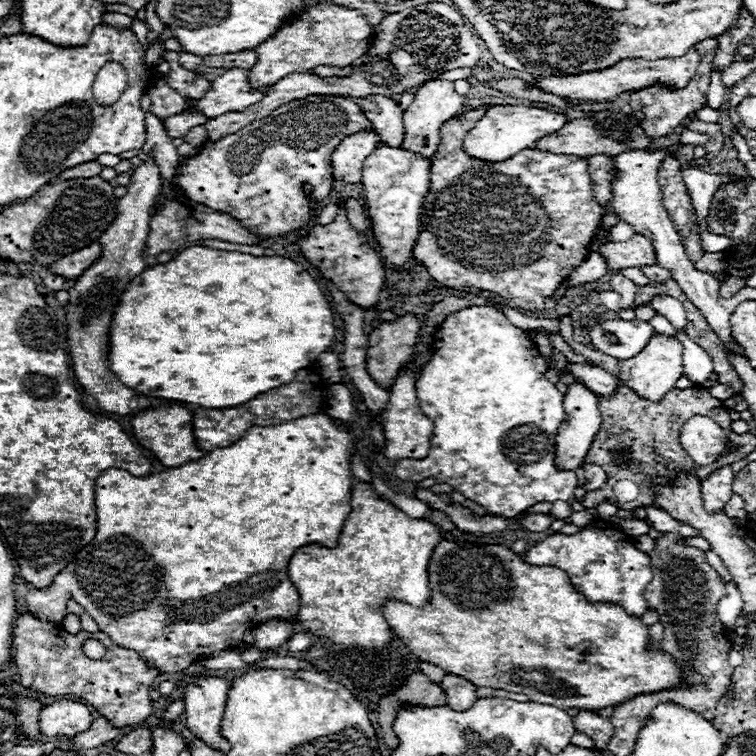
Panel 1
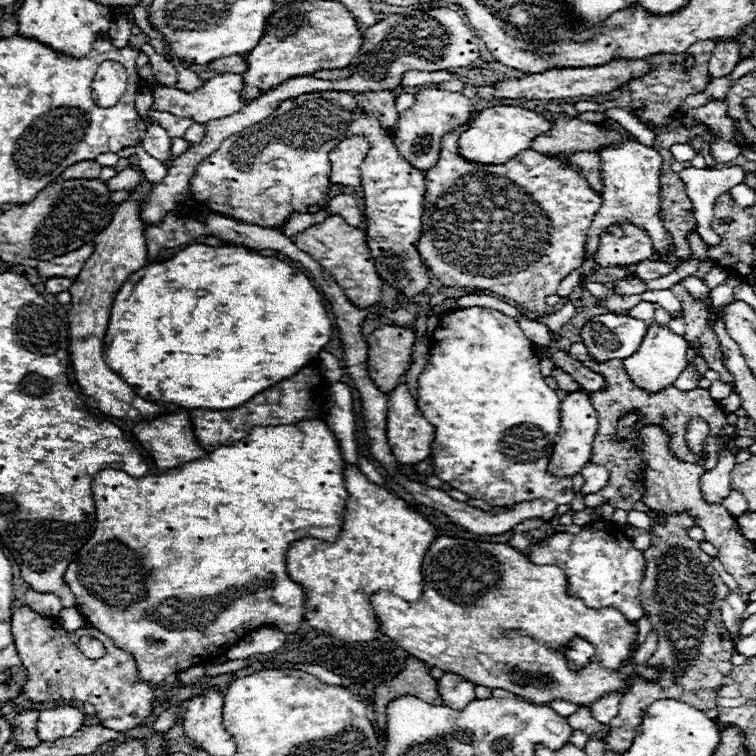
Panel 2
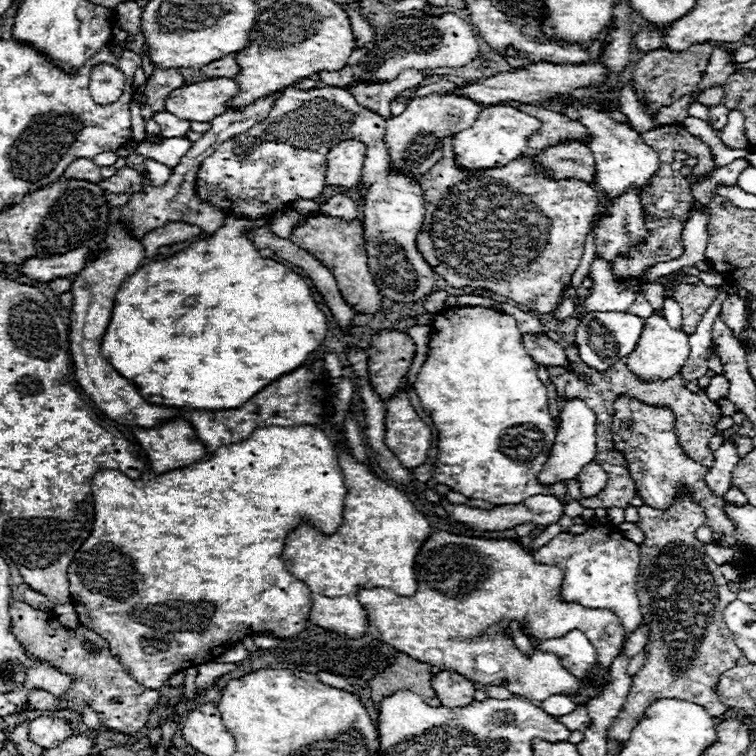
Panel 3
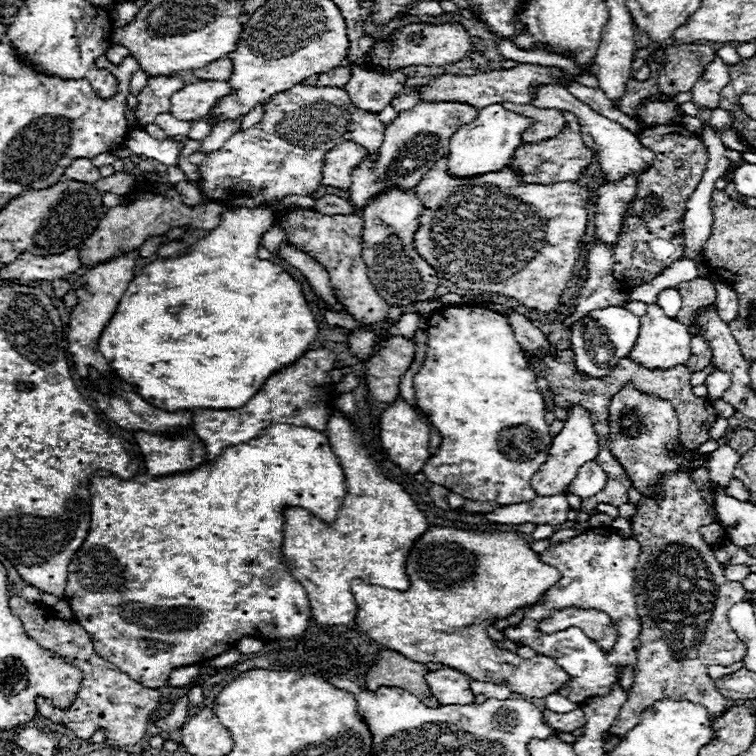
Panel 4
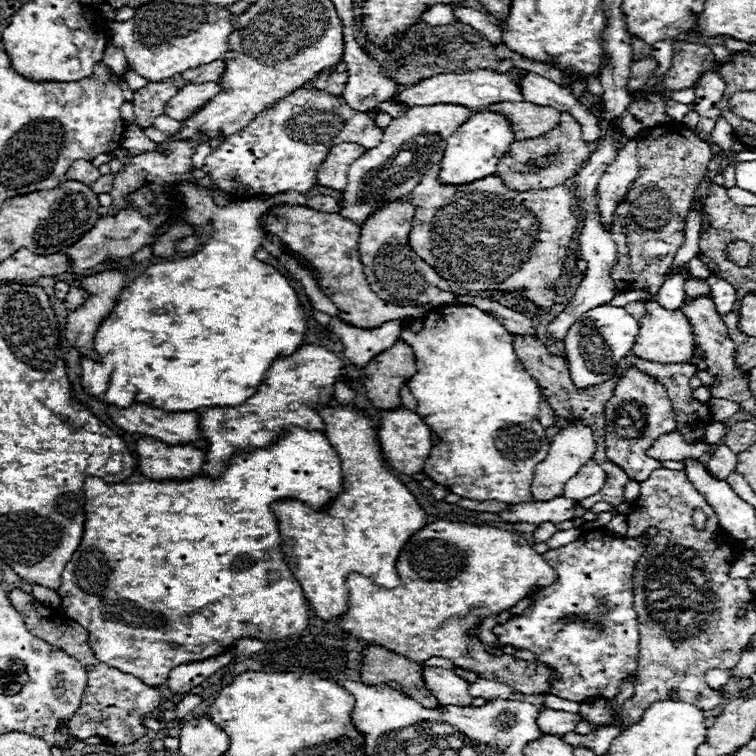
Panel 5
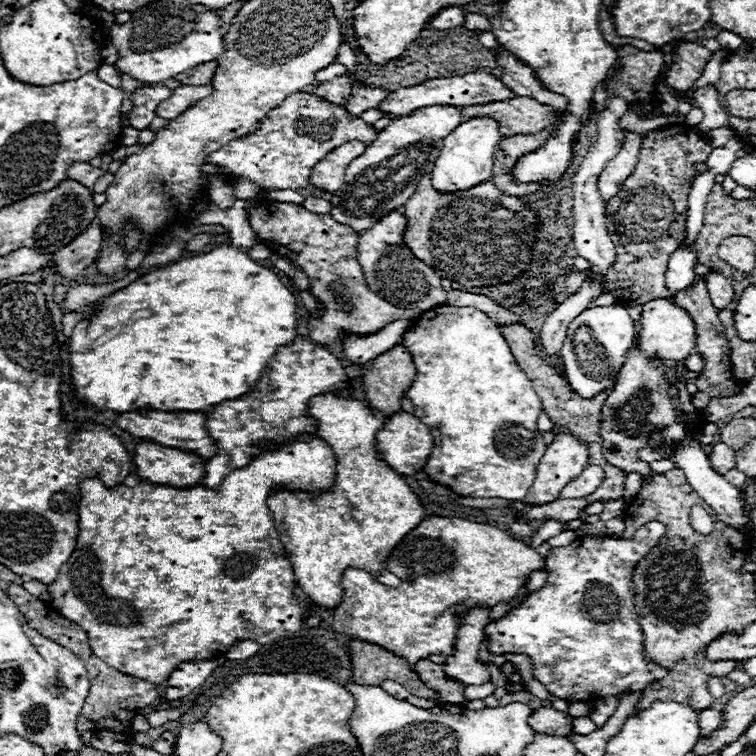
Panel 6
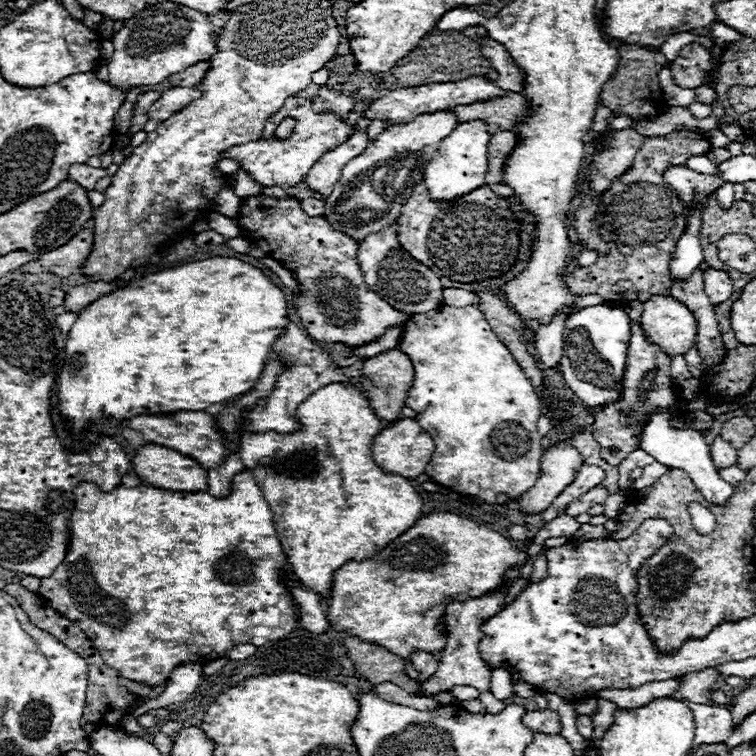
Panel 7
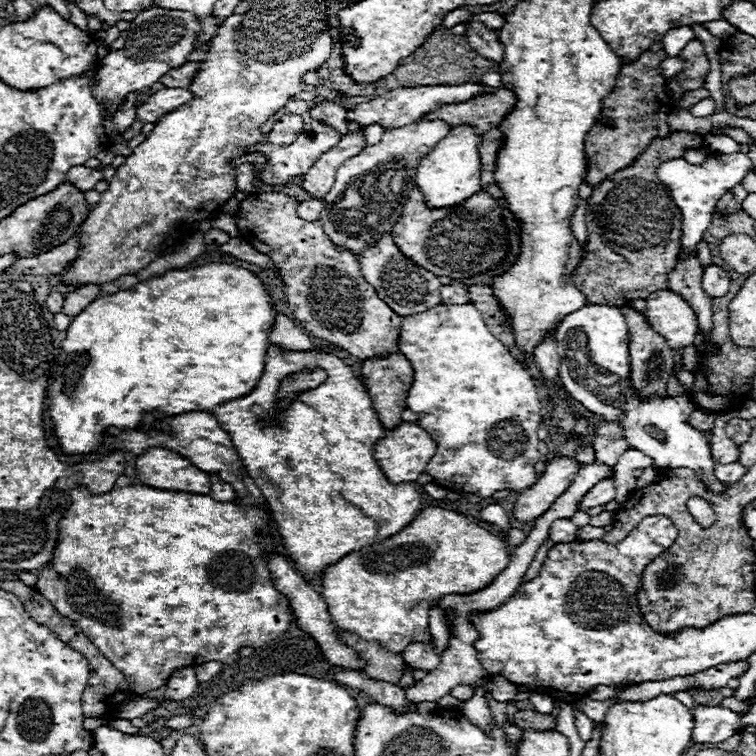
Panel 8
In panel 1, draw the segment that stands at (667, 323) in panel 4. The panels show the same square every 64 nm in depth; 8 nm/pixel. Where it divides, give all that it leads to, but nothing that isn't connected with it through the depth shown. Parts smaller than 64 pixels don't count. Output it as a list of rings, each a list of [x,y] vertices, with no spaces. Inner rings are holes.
[[[656,334],[640,354],[632,356],[630,360],[620,360],[618,364],[620,364],[620,380],[628,388],[632,388],[640,398],[658,402],[676,386],[676,380],[682,378],[682,374],[684,374],[682,344],[678,340]]]

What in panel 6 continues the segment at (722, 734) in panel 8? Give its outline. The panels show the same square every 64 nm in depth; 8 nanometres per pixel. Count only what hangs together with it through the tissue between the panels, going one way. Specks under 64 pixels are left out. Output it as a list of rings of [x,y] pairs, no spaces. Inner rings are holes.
[[[708,708],[708,710],[700,710],[700,726],[702,726],[702,736],[710,736],[716,728],[720,728],[722,724],[722,712]]]

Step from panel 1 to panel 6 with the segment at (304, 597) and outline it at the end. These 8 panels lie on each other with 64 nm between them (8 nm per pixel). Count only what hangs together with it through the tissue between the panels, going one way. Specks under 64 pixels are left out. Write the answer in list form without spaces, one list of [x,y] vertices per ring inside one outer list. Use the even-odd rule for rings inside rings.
[[[330,392],[324,396],[314,396],[308,402],[308,412],[312,412],[312,416],[320,420],[320,432],[316,432],[316,436],[326,440],[334,448],[334,454],[338,458],[338,482],[334,482],[332,490],[322,492],[316,498],[310,498],[302,492],[274,492],[268,498],[268,508],[274,514],[274,524],[280,534],[284,552],[292,562],[298,586],[312,600],[314,606],[334,610],[336,604],[342,602],[342,574],[346,568],[362,568],[372,574],[380,584],[400,586],[400,580],[388,570],[386,560],[390,558],[396,544],[424,520],[424,510],[412,488],[392,468],[388,468],[386,462],[378,458],[376,432],[380,430],[382,420],[376,418],[370,408],[366,408],[360,400],[336,398],[334,392]]]

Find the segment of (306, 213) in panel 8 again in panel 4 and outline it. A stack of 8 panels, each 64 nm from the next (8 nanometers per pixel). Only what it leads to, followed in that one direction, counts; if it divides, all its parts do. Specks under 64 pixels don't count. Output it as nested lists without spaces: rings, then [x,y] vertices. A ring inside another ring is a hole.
[[[324,196],[320,200],[316,200],[314,210],[322,212],[322,214],[354,214],[352,210],[352,202],[340,196]]]

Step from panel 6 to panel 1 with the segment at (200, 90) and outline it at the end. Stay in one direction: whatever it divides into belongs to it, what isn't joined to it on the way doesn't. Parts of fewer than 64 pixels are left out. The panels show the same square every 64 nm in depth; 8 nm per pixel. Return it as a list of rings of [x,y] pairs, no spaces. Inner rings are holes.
[[[232,68],[220,78],[216,78],[212,82],[212,88],[204,94],[204,98],[196,102],[196,112],[206,114],[208,118],[216,118],[226,112],[238,112],[262,100],[268,88],[252,90],[248,76],[250,68]],[[154,78],[152,84],[150,84],[150,90],[148,90],[148,96],[152,100],[152,106],[150,106],[150,112],[156,116],[156,118],[166,118],[166,116],[172,116],[172,114],[182,114],[184,108],[188,108],[186,104],[186,98],[182,98],[180,94],[176,94],[164,80],[160,78]]]

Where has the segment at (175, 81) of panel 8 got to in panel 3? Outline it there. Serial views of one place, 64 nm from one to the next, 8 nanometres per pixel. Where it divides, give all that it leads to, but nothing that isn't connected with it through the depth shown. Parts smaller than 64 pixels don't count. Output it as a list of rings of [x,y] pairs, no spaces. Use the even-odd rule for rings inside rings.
[[[224,56],[224,60],[214,60],[204,66],[202,72],[210,78],[234,78],[238,74],[238,62],[234,56]]]

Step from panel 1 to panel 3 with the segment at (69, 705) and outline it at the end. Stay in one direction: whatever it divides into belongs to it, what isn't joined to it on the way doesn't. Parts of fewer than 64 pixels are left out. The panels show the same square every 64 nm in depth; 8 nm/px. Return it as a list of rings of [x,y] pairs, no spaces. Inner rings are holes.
[[[42,714],[36,720],[32,720],[30,732],[32,740],[36,740],[40,748],[54,748],[72,736],[72,722],[64,716]]]

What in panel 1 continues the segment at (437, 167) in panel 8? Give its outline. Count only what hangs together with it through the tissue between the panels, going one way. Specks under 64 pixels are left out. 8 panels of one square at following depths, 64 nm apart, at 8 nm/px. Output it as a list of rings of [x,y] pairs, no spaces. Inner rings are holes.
[[[492,106],[482,120],[478,120],[476,128],[468,132],[464,138],[464,150],[480,160],[506,160],[508,156],[532,148],[540,138],[554,134],[564,128],[568,122],[564,112],[556,112],[550,108],[530,108],[530,106]]]

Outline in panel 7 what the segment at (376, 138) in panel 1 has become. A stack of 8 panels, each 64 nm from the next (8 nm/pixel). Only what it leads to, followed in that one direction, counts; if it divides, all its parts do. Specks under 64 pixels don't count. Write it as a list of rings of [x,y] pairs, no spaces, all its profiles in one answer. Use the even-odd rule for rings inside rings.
[[[358,132],[354,134],[350,140],[346,140],[344,144],[340,144],[338,148],[326,152],[308,172],[306,176],[306,184],[320,192],[322,196],[328,196],[334,190],[334,184],[340,180],[342,168],[348,160],[356,158],[360,152],[364,152],[364,148],[368,146],[368,136],[366,132]]]

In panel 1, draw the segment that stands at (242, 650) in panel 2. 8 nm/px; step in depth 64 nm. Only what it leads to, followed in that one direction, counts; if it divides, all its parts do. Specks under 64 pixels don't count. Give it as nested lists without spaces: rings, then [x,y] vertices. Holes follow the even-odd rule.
[[[268,620],[254,628],[254,636],[256,636],[254,644],[260,650],[274,650],[292,636],[292,630],[294,630],[294,622]]]

